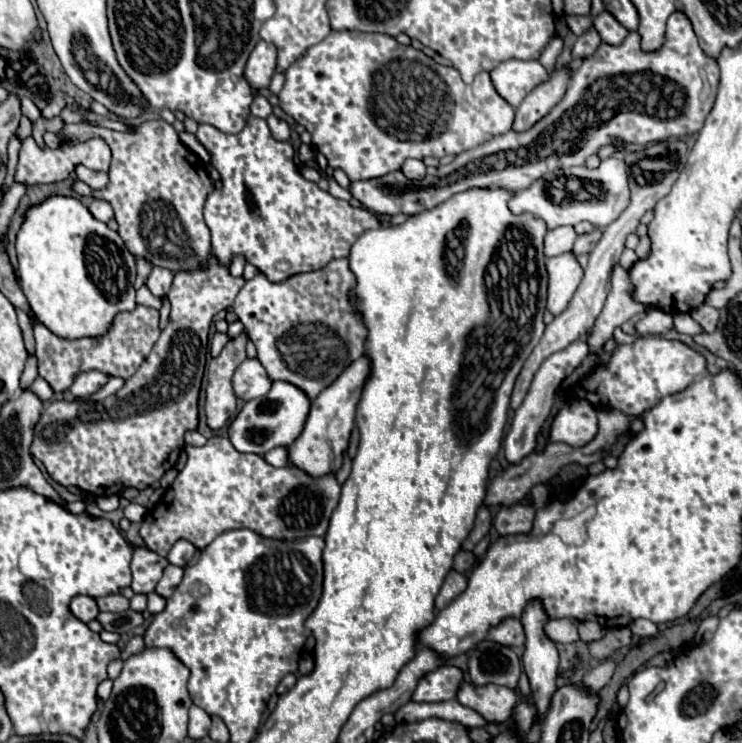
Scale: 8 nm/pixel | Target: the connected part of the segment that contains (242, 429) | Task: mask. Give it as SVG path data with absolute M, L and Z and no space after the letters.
M276 381L272 383L272 389L268 391L266 397L252 399L242 407L242 411L230 423L228 429L230 441L238 451L256 455L266 455L270 449L276 447L290 447L302 433L308 411L310 411L310 401L306 399L306 395L302 395L302 391L298 391L298 387Z

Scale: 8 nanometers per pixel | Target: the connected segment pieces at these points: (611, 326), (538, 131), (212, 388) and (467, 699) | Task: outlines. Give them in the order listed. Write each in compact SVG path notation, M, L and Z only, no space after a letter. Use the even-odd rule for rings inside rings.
M618 263L612 271L612 289L608 293L606 305L602 309L602 315L598 315L598 323L592 327L592 335L588 339L590 353L596 355L602 351L606 341L614 337L614 329L626 323L630 317L648 311L652 307L642 307L642 303L634 303L630 299L630 277Z
M674 13L668 19L666 43L662 45L662 49L654 53L644 53L640 49L640 35L636 31L632 31L626 37L626 43L622 43L620 47L600 45L596 53L584 59L582 65L576 69L562 101L532 129L522 133L510 129L506 135L498 135L488 143L482 143L482 147L474 147L470 151L464 151L462 155L456 155L454 161L446 165L446 199L450 199L454 193L462 193L468 189L524 189L548 171L584 165L584 159L588 155L594 155L600 147L610 145L616 139L636 145L648 145L670 137L684 139L686 135L694 135L704 127L704 119L714 107L718 83L720 69L716 61L702 53L688 17L684 13ZM610 75L618 75L618 79L608 89ZM660 75L674 75L674 83L668 77Z
M248 331L232 337L218 357L208 365L208 389L206 389L206 417L212 429L220 429L236 411L236 393L232 389L232 375L246 359Z
M462 683L456 699L464 707L480 713L486 721L500 723L510 717L520 695L510 687L474 687L470 683Z

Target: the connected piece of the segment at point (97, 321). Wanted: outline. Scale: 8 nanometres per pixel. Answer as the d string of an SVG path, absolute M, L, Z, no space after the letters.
M50 197L42 205L26 213L26 221L16 239L20 287L36 315L36 319L62 339L102 337L110 331L118 313L136 309L136 259L126 249L120 235L108 229L106 223L92 217L92 213L74 197Z

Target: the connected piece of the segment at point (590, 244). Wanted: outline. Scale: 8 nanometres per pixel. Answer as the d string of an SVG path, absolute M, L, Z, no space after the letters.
M596 227L592 233L586 233L586 235L578 235L578 237L576 237L576 243L574 243L574 247L572 247L574 255L590 253L590 251L596 247L596 243L600 241L600 237L602 237L602 231L600 231L598 227Z

